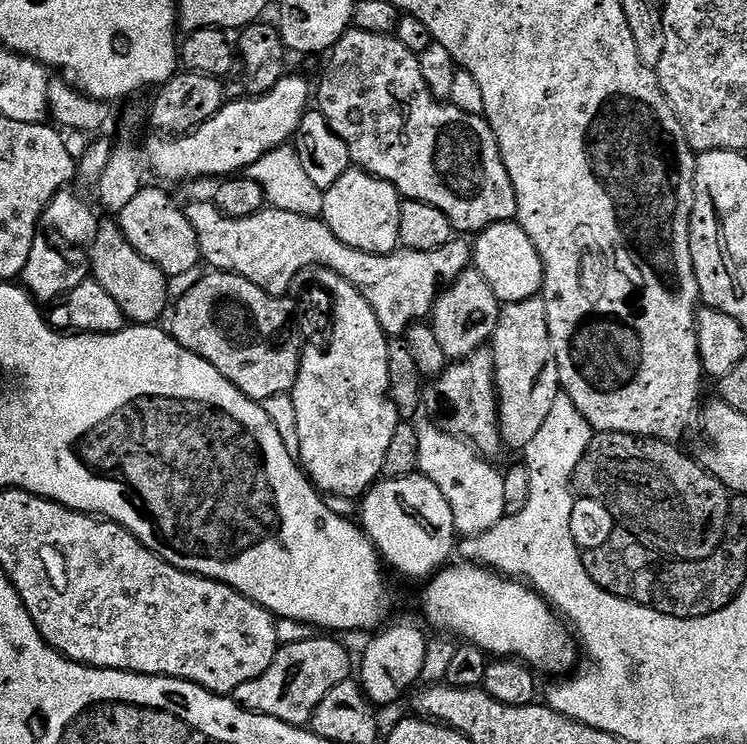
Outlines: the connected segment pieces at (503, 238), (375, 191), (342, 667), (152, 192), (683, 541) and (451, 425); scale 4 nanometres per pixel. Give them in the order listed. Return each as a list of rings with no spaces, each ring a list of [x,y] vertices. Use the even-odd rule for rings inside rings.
[[[517,221],[495,223],[494,226],[484,228],[473,243],[473,265],[486,278],[503,305],[535,299],[543,289],[544,267],[541,256]]]
[[[367,174],[359,177],[356,188],[360,191],[360,208],[336,208],[336,192],[325,191],[324,213],[322,219],[336,237],[346,246],[354,250],[362,250],[370,254],[385,256],[400,248],[398,238],[398,218],[400,217],[399,207],[388,208],[388,195],[393,195],[392,185],[385,180],[377,180]]]
[[[313,638],[283,645],[276,651],[274,662],[270,662],[270,670],[266,670],[266,674],[238,686],[234,694],[236,703],[248,712],[260,712],[287,724],[311,725],[318,702],[322,702],[338,682],[349,680],[354,672],[354,660],[352,664],[348,657],[349,649],[341,641],[341,645],[336,641],[339,639],[328,639],[332,640]]]
[[[145,186],[130,203],[126,210],[118,213],[118,223],[124,236],[154,266],[163,270],[165,276],[175,278],[184,276],[201,263],[198,238],[194,234],[194,226],[190,226],[187,213],[183,207],[179,208],[160,188]]]
[[[596,432],[574,470],[572,487],[577,497],[602,502],[617,525],[627,528],[661,556],[676,562],[710,558],[728,525],[730,493],[703,464],[676,448],[666,440]]]
[[[481,350],[464,360],[449,363],[441,376],[435,377],[436,392],[448,407],[446,427],[454,436],[467,440],[481,456],[496,458],[502,449],[500,438],[500,401],[496,394],[496,371],[491,351]]]

